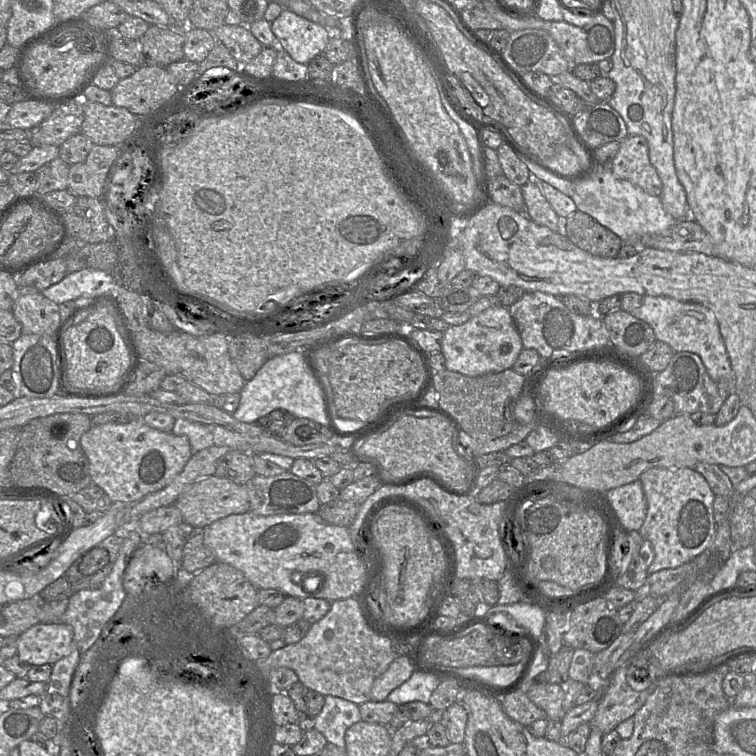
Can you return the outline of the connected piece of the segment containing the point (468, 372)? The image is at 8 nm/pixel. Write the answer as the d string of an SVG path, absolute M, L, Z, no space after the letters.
M495 304L464 324L450 326L444 332L441 347L446 369L470 377L511 369L523 350L523 343L508 308Z

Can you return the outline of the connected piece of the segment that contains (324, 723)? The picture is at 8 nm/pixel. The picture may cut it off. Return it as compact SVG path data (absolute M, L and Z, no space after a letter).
M326 695L321 712L316 716L314 729L319 731L327 740L345 750L344 735L353 724L361 721L359 705L345 699Z

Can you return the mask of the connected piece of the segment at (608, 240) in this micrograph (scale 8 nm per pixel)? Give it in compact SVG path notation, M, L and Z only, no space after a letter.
M578 209L567 216L566 237L582 250L603 258L617 257L623 244L615 233Z

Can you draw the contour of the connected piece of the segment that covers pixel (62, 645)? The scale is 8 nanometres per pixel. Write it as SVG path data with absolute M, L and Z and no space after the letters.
M38 623L17 638L18 657L31 665L53 665L72 651L73 628L64 623Z

